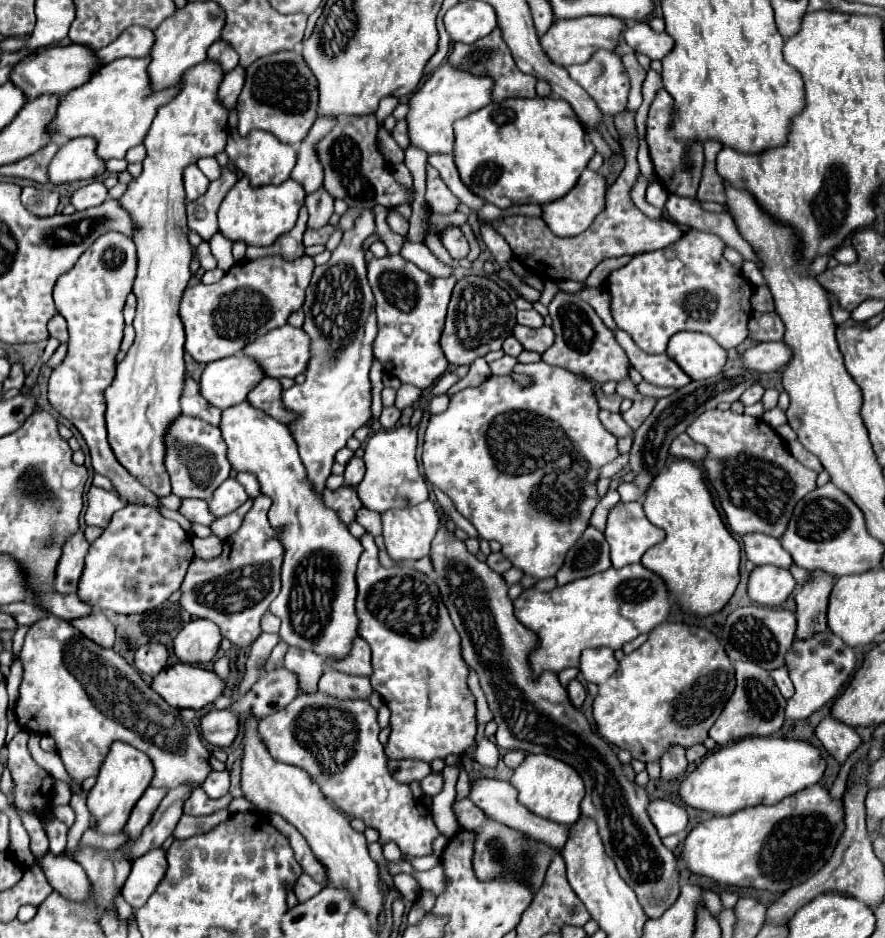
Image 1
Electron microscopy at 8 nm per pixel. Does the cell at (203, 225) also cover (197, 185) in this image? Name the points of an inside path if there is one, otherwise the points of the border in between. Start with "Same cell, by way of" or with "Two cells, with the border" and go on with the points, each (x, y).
Two cells, with the border (188, 202), (194, 202), (195, 200), (197, 200), (197, 198), (204, 196), (205, 192), (207, 192), (209, 186), (211, 185), (211, 181)

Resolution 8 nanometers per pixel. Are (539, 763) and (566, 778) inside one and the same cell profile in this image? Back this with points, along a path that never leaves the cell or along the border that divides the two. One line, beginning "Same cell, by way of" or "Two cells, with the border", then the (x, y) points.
Same cell, by way of (555, 767)

